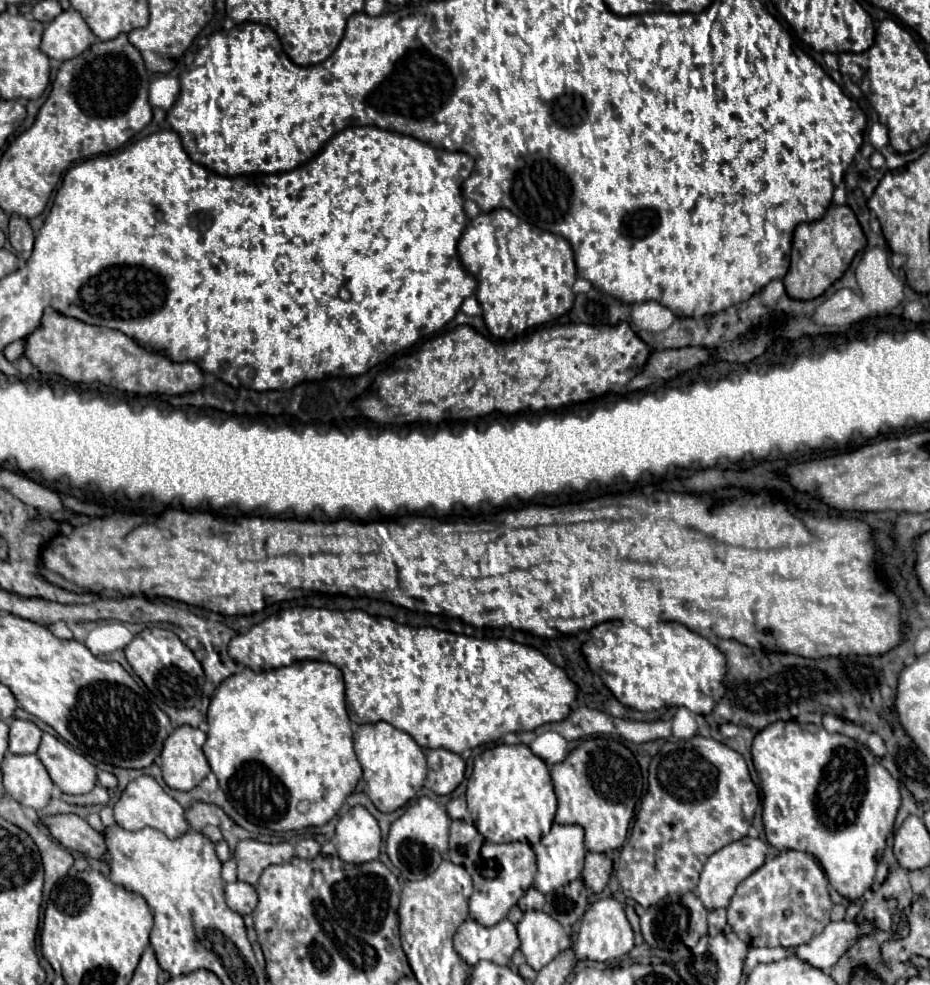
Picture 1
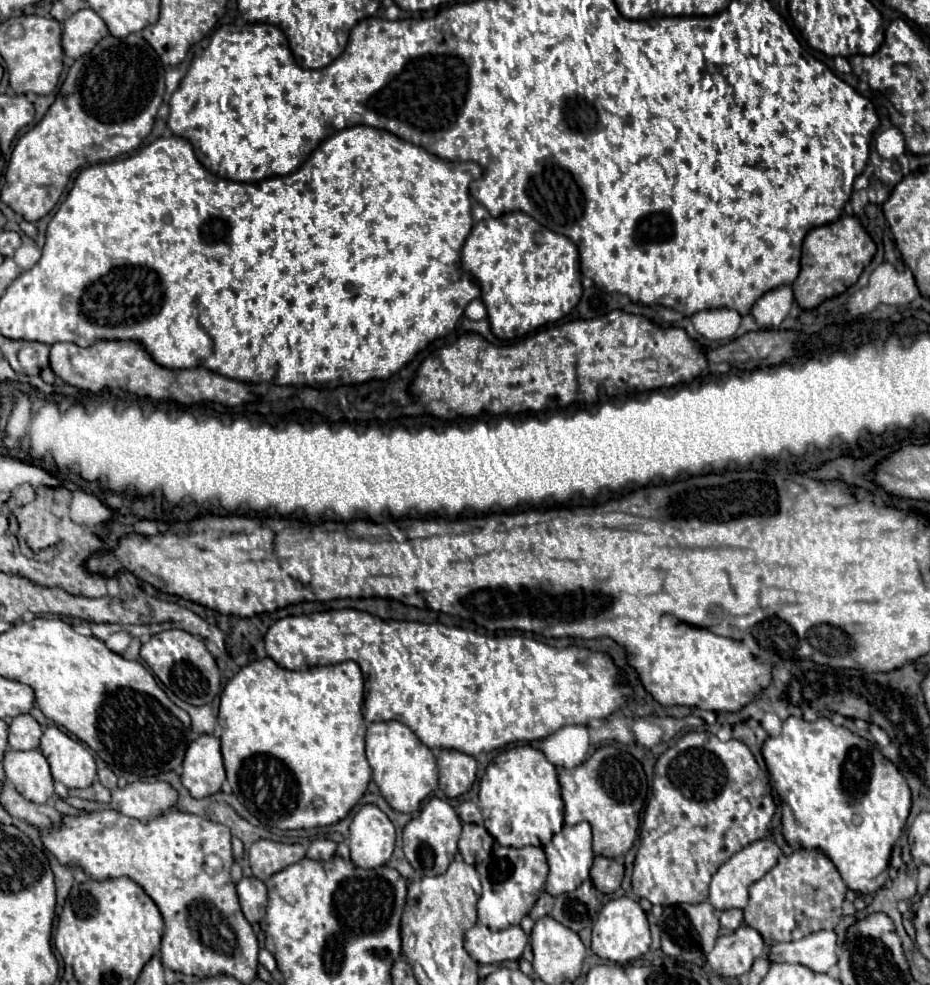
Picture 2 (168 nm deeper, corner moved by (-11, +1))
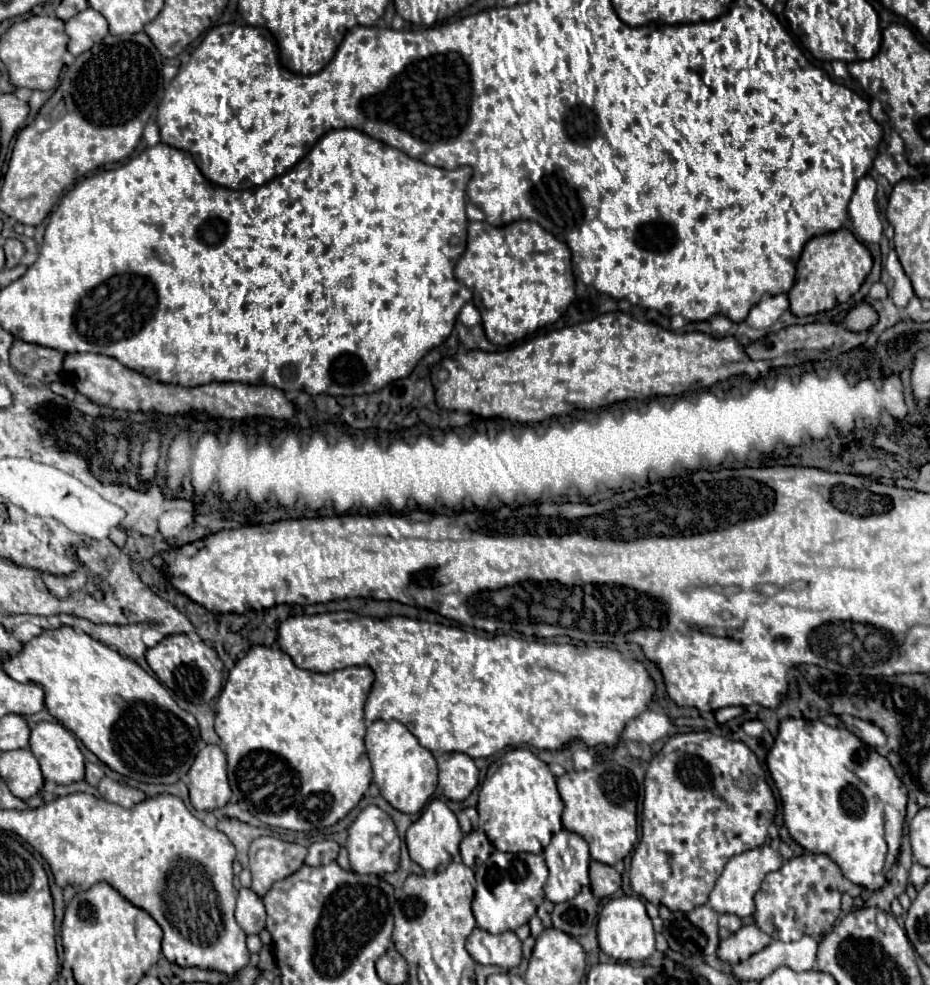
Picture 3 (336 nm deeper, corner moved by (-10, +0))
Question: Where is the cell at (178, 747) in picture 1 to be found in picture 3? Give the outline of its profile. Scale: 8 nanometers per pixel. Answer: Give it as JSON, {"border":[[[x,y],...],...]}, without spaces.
{"border":[[[205,746],[191,770],[189,792],[195,810],[217,810],[231,800],[231,788],[227,782],[227,760],[219,746]]]}

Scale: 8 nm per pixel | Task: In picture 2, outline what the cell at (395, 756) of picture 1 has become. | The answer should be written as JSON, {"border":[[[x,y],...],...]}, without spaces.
{"border":[[[400,721],[370,723],[366,730],[365,753],[386,803],[402,813],[412,813],[438,785],[438,767],[434,753]]]}

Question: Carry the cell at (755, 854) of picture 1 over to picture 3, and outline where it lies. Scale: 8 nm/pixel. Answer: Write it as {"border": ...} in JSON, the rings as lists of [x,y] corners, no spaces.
{"border":[[[763,844],[755,850],[749,850],[749,852],[743,852],[743,854],[737,854],[733,856],[727,864],[725,864],[725,870],[723,874],[717,878],[715,882],[715,888],[711,890],[709,894],[709,906],[719,912],[719,914],[735,914],[739,918],[747,918],[755,912],[755,902],[753,902],[753,896],[755,892],[759,890],[763,878],[773,872],[773,870],[779,870],[783,864],[783,858],[779,852],[775,852],[771,846]]]}

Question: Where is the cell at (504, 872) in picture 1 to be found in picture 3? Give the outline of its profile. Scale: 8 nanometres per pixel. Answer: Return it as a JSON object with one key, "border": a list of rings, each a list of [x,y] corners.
{"border":[[[493,852],[485,864],[475,868],[475,876],[477,888],[473,898],[473,916],[477,926],[491,934],[517,930],[519,926],[527,924],[537,906],[545,900],[543,886],[547,880],[547,866],[539,854]]]}

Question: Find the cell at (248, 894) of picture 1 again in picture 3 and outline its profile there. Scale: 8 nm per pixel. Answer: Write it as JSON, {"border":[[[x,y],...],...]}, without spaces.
{"border":[[[249,888],[239,890],[235,918],[237,918],[237,924],[247,934],[259,934],[265,928],[265,906],[253,890]]]}

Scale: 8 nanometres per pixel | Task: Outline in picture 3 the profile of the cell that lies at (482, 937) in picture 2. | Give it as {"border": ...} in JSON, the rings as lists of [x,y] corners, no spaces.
{"border":[[[475,928],[467,938],[467,952],[477,964],[493,964],[499,968],[517,968],[523,958],[521,940],[515,932],[493,936],[481,928]]]}

